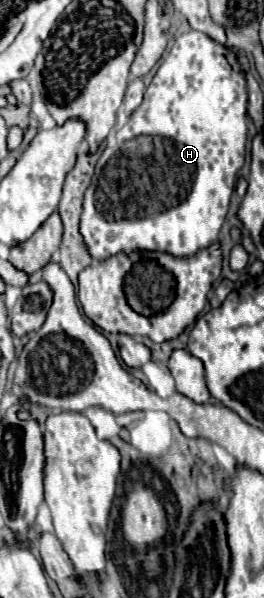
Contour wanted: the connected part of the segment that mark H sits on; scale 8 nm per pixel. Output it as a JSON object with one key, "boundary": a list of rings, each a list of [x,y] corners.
{"boundary":[[[200,31],[182,33],[174,41],[168,55],[162,59],[162,65],[158,67],[152,83],[148,85],[140,107],[130,115],[128,123],[116,131],[116,145],[106,147],[100,155],[100,159],[96,161],[94,179],[84,195],[82,217],[80,217],[80,235],[84,237],[84,245],[88,247],[88,253],[92,255],[94,261],[104,261],[110,255],[128,253],[128,251],[160,251],[160,253],[168,253],[168,255],[176,255],[176,257],[188,257],[188,255],[194,255],[196,251],[210,247],[212,243],[216,243],[218,231],[220,231],[220,227],[226,219],[226,213],[228,213],[230,197],[232,197],[232,191],[236,185],[236,173],[244,165],[244,149],[246,149],[246,139],[248,139],[246,105],[248,105],[246,79],[244,79],[244,73],[240,71],[236,55],[232,53],[232,63],[230,63],[230,51],[224,45],[212,41],[208,35],[204,35]]]}

